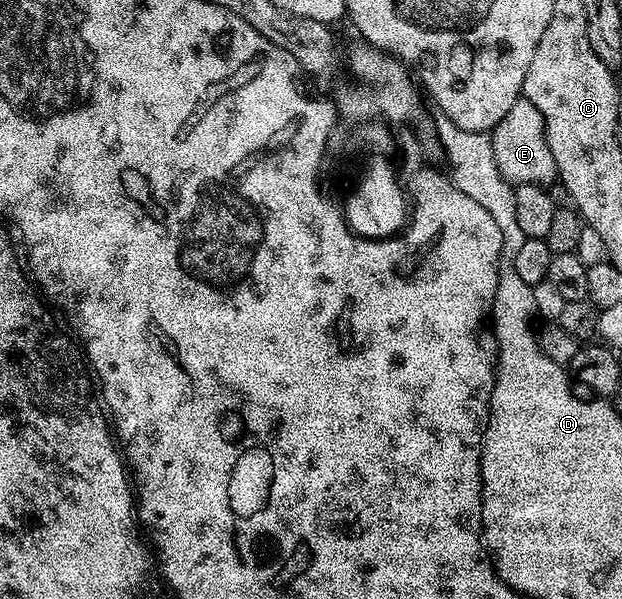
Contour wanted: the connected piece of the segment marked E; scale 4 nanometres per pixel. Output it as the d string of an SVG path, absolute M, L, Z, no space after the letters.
M520 99L512 103L512 111L500 119L500 123L489 134L492 151L495 152L496 167L500 167L500 175L511 185L545 185L551 184L558 175L558 168L552 159L552 151L546 138L546 124L536 111L534 104Z

